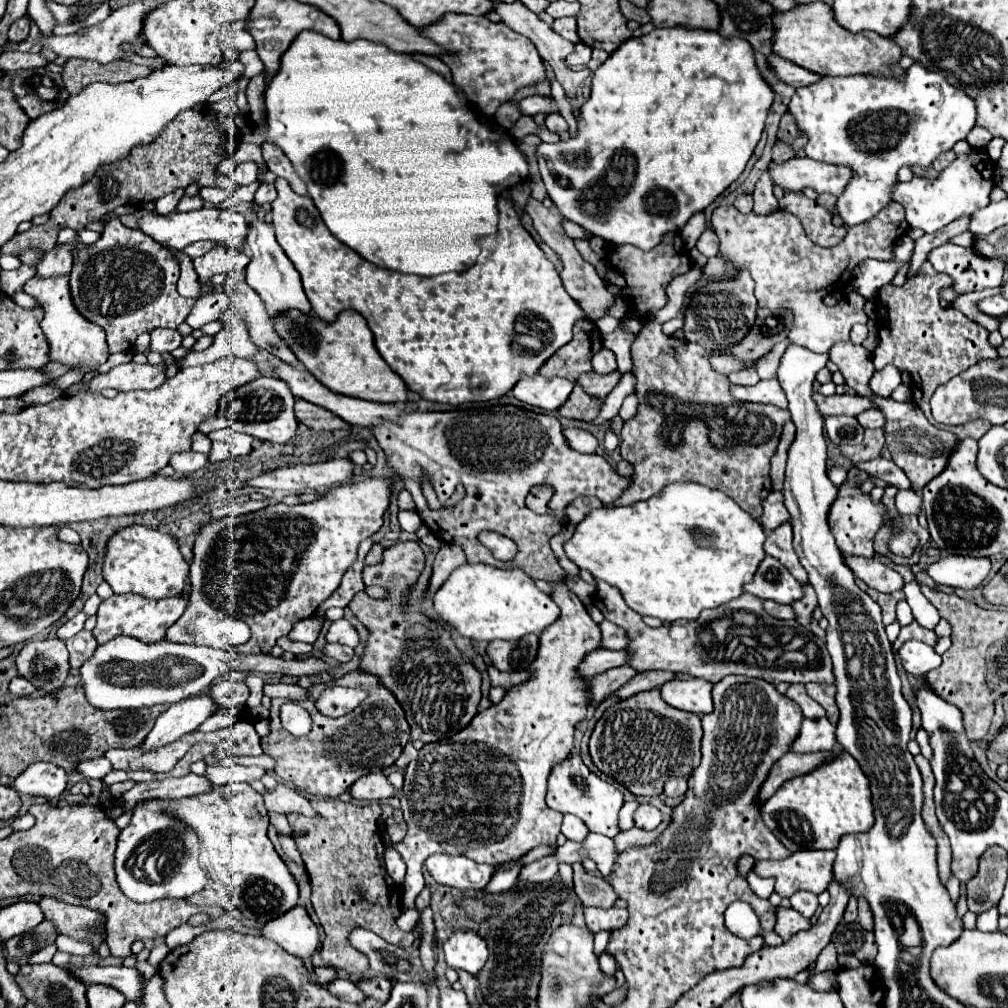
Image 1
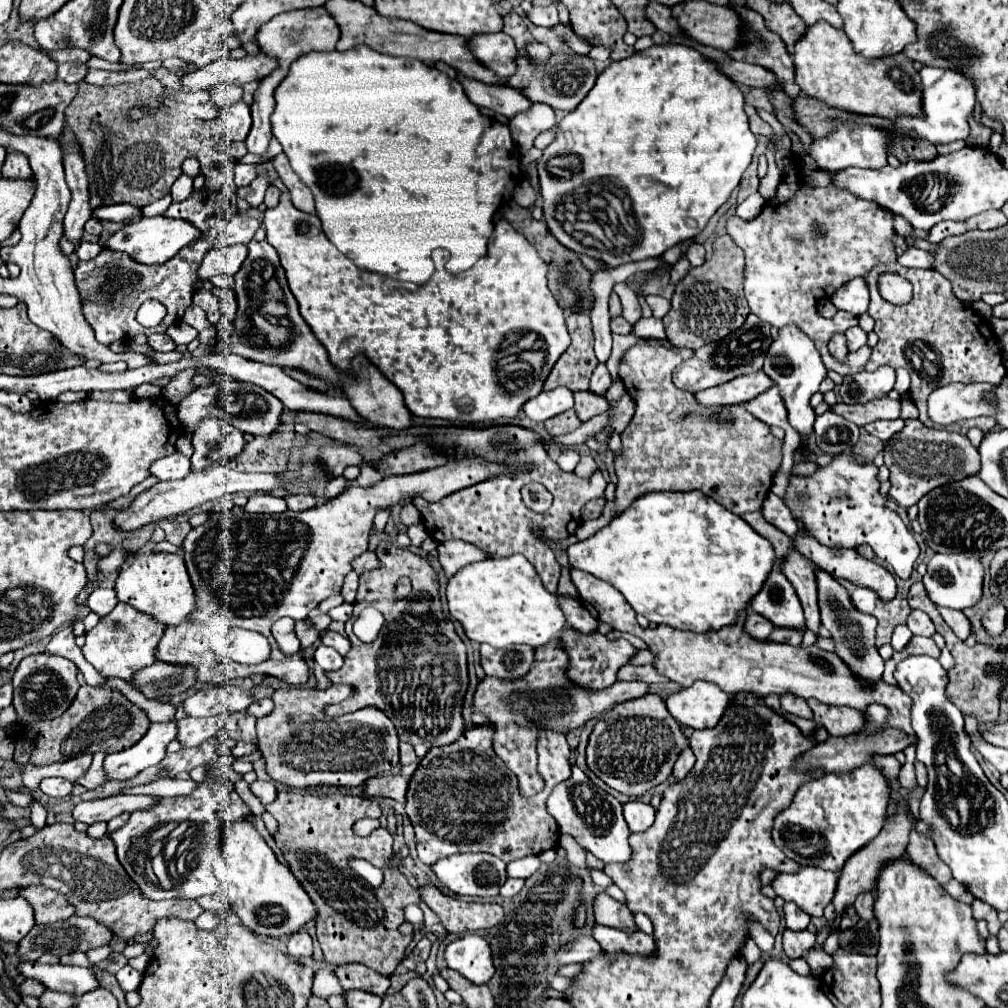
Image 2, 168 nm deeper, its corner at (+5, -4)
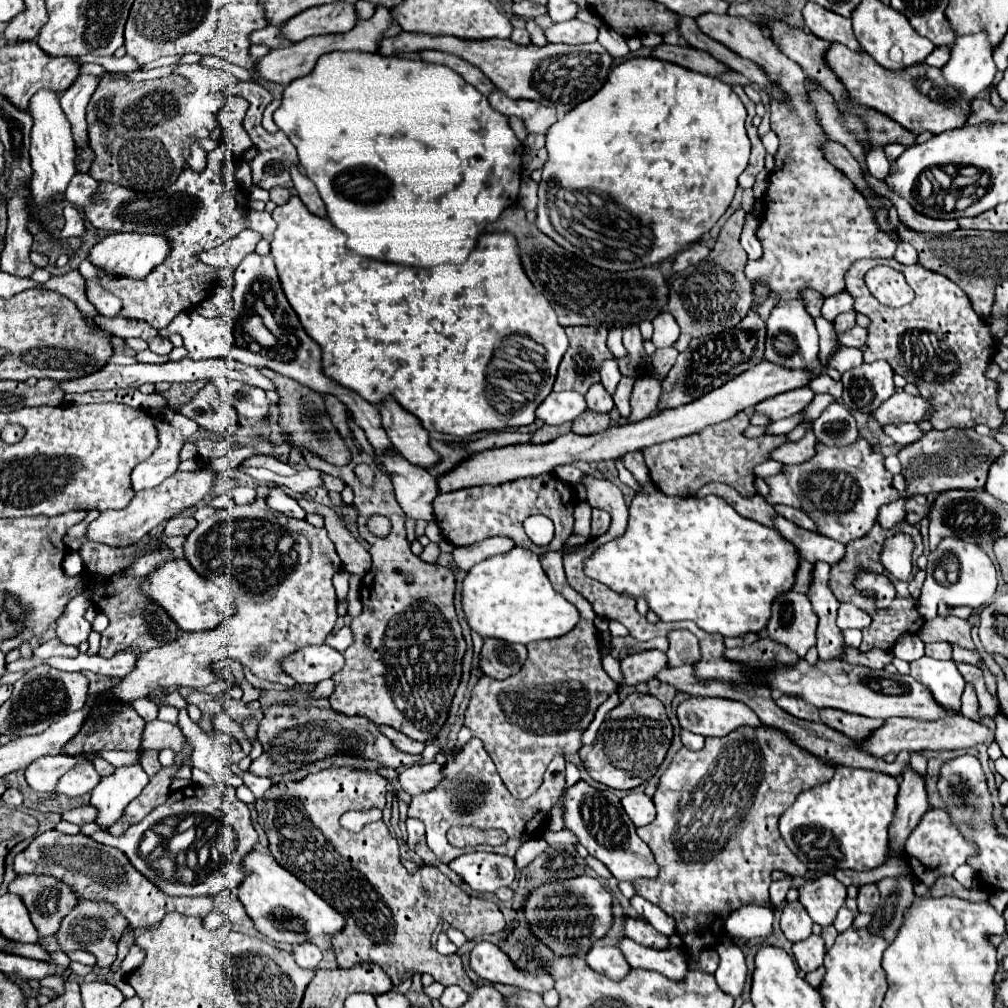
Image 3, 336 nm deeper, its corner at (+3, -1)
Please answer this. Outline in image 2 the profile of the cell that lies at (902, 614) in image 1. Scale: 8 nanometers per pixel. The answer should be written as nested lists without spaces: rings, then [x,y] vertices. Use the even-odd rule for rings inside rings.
[[[901,624],[901,626],[897,626],[895,630],[893,630],[893,640],[891,640],[891,646],[893,646],[893,650],[895,652],[901,652],[907,644],[909,644],[909,640],[911,640],[911,630],[905,626],[905,624]]]

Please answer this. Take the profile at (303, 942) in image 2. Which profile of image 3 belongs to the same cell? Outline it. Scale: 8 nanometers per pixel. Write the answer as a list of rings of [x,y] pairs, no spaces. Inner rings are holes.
[[[301,943],[293,949],[293,957],[297,961],[299,967],[305,967],[305,969],[315,969],[321,961],[321,951],[315,943]]]

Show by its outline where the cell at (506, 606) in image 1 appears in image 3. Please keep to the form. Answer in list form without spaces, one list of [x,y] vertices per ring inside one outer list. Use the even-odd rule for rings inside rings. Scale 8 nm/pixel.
[[[513,547],[513,551],[507,551],[503,555],[495,555],[495,557],[489,557],[485,561],[477,563],[463,579],[461,609],[465,613],[469,627],[475,633],[479,633],[483,639],[495,637],[501,641],[523,643],[523,645],[533,643],[533,641],[541,641],[541,639],[561,637],[561,635],[569,633],[575,627],[575,623],[579,621],[577,607],[571,605],[563,595],[559,595],[551,587],[545,571],[541,569],[539,555],[535,555],[533,551],[523,549],[523,547]]]

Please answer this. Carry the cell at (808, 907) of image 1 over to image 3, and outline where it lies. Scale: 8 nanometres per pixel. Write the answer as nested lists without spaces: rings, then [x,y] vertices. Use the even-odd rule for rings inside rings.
[[[799,901],[787,903],[783,907],[781,913],[781,931],[785,933],[785,937],[789,941],[801,941],[807,939],[811,935],[811,927],[813,927],[813,919],[809,917],[809,913],[805,911],[805,907]]]

